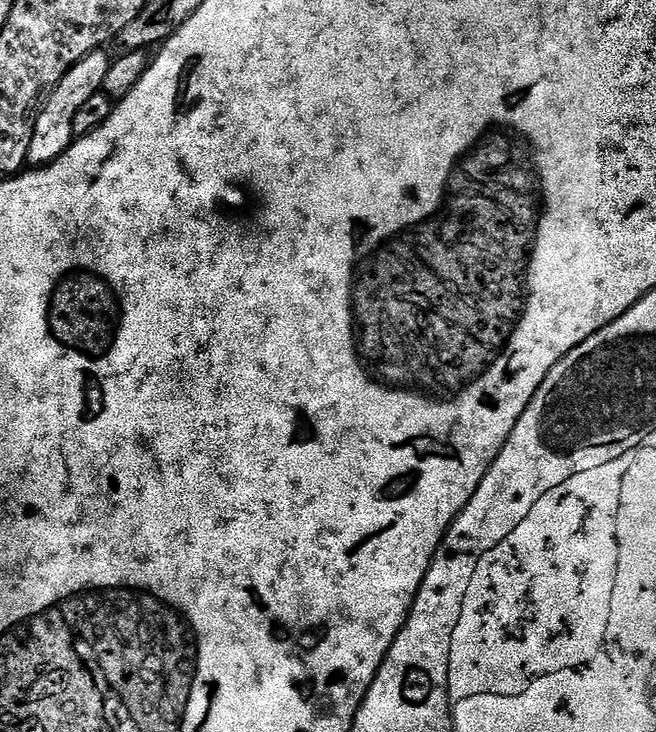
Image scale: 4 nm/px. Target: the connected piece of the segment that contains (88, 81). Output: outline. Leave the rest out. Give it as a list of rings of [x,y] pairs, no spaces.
[[[97,50],[86,54],[82,62],[68,68],[68,73],[58,82],[58,86],[50,94],[44,111],[38,114],[38,122],[34,126],[34,138],[30,138],[30,150],[28,151],[28,164],[43,166],[53,164],[62,153],[72,145],[74,139],[74,114],[78,114],[79,108],[94,98],[94,94],[102,91],[106,82],[106,70],[110,70],[112,60],[107,56],[107,51]]]

